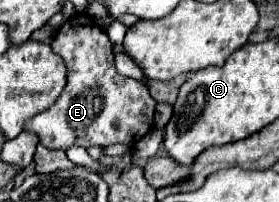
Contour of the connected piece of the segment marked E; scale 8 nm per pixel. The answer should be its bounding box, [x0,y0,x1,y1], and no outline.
[25,16,157,150]

